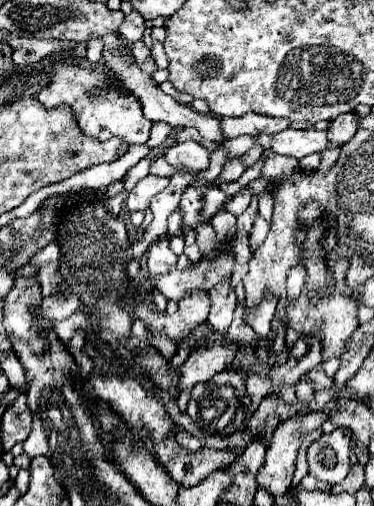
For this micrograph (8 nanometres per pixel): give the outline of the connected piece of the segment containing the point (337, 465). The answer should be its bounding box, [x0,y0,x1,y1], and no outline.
[307,427,349,485]

